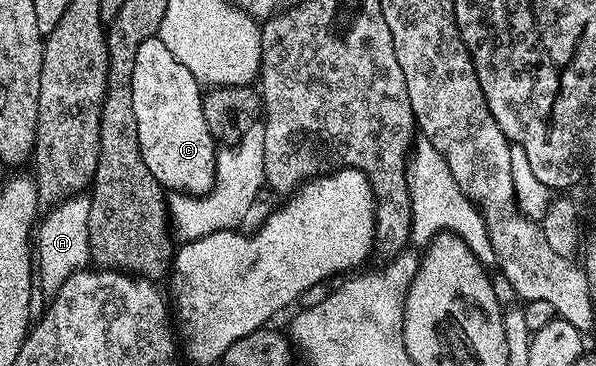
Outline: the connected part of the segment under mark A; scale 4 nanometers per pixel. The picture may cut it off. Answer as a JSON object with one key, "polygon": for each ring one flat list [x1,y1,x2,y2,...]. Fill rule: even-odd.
{"polygon":[[82,193,71,195,69,199,53,204,47,211,50,212,41,216,36,227,36,279,47,291,47,296,52,297,74,271,83,270,91,262,88,233,90,200]]}

